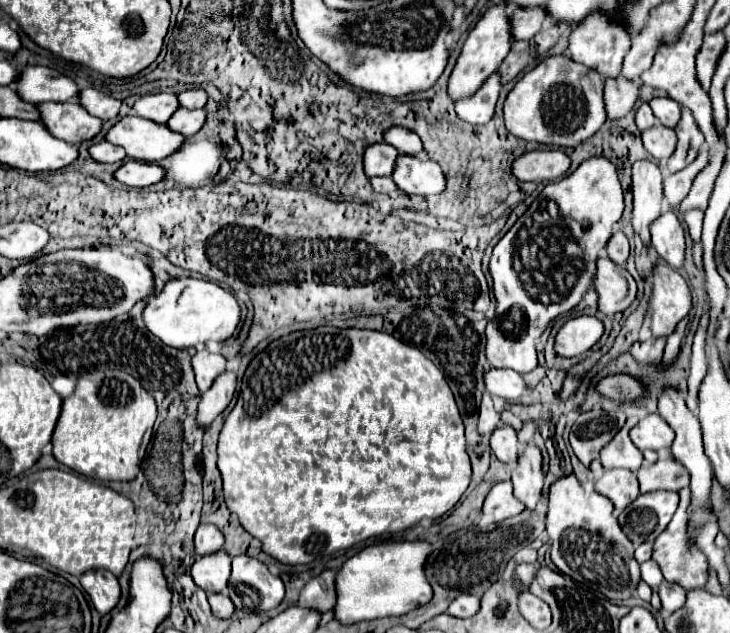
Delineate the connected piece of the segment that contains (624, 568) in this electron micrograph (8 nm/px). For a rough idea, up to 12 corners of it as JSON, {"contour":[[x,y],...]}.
{"contour":[[573,473],[549,487],[559,571],[609,601],[641,579],[613,503]]}

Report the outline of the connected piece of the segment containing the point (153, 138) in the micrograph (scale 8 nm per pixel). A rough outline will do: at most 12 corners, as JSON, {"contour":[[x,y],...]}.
{"contour":[[135,115],[105,133],[127,157],[165,159],[183,135]]}

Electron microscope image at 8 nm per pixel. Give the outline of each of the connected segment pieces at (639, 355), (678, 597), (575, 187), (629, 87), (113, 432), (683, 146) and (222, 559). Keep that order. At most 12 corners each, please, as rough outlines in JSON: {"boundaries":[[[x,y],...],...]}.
{"boundaries":[[[665,339],[637,341],[631,355],[641,365],[661,361]],[[661,583],[663,611],[673,613],[685,605],[685,589]],[[605,157],[549,183],[491,255],[487,359],[521,375],[623,213]],[[623,77],[605,79],[607,119],[627,115],[639,87]],[[121,371],[79,379],[53,455],[79,475],[131,481],[155,399]],[[683,107],[677,149],[667,171],[677,173],[699,155],[703,133]],[[227,553],[205,555],[191,567],[191,577],[205,593],[227,587]]]}

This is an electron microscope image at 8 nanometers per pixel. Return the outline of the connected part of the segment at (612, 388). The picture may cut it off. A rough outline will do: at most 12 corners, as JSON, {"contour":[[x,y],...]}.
{"contour":[[631,375],[607,377],[599,393],[629,401],[643,395],[643,383]]}

